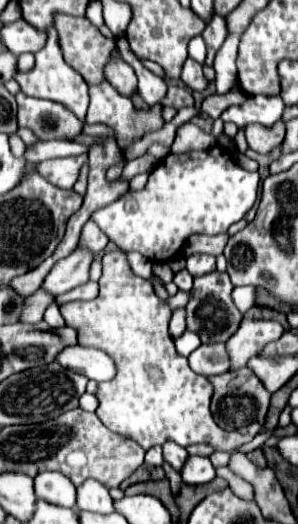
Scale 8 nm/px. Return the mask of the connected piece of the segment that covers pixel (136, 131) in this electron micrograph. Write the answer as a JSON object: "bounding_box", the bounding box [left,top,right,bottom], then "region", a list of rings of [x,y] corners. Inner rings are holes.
{"bounding_box":[86,80,164,156],"region":[[[102,80],[102,84],[90,84],[90,108],[88,108],[88,116],[86,122],[88,124],[106,124],[114,130],[116,143],[120,149],[120,156],[126,154],[126,150],[140,140],[144,134],[156,132],[164,126],[164,118],[162,118],[162,104],[154,104],[148,110],[138,110],[132,100],[128,96],[122,96],[114,86],[110,86],[108,80]]]}

